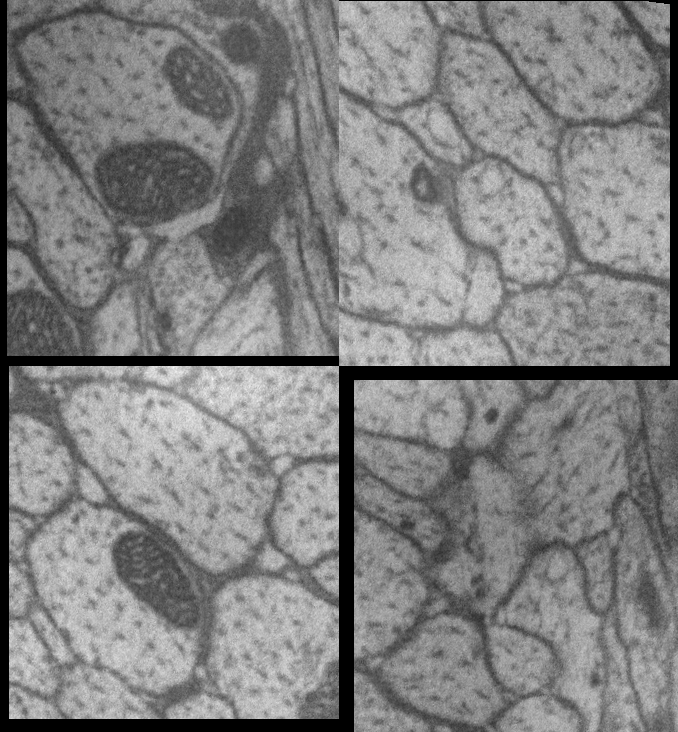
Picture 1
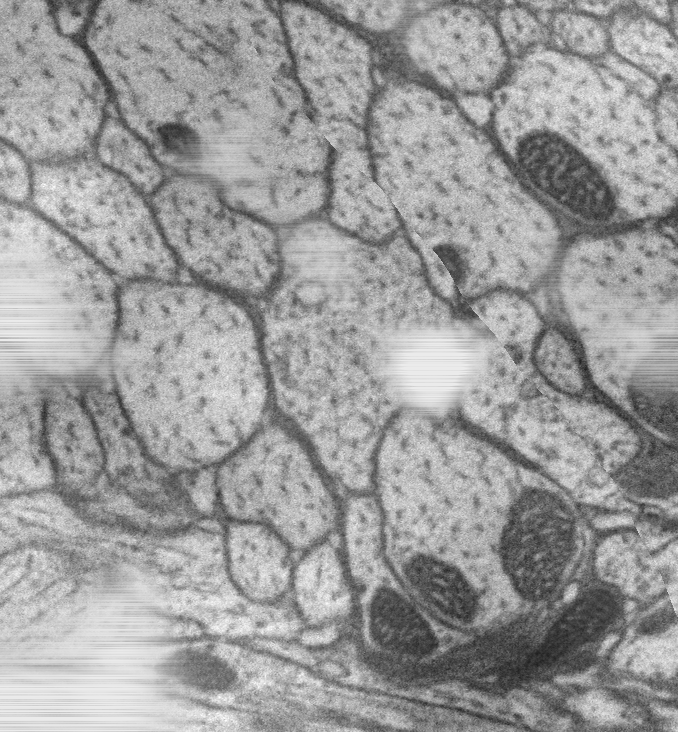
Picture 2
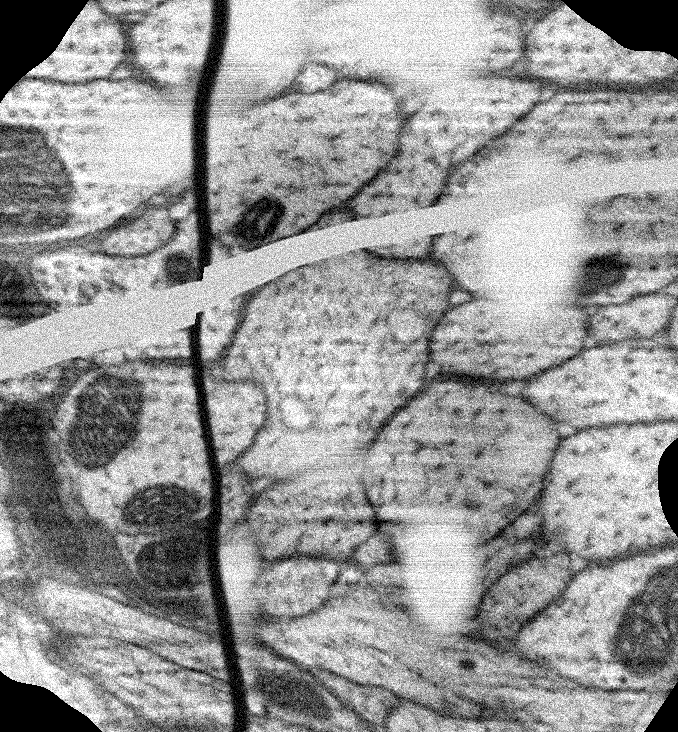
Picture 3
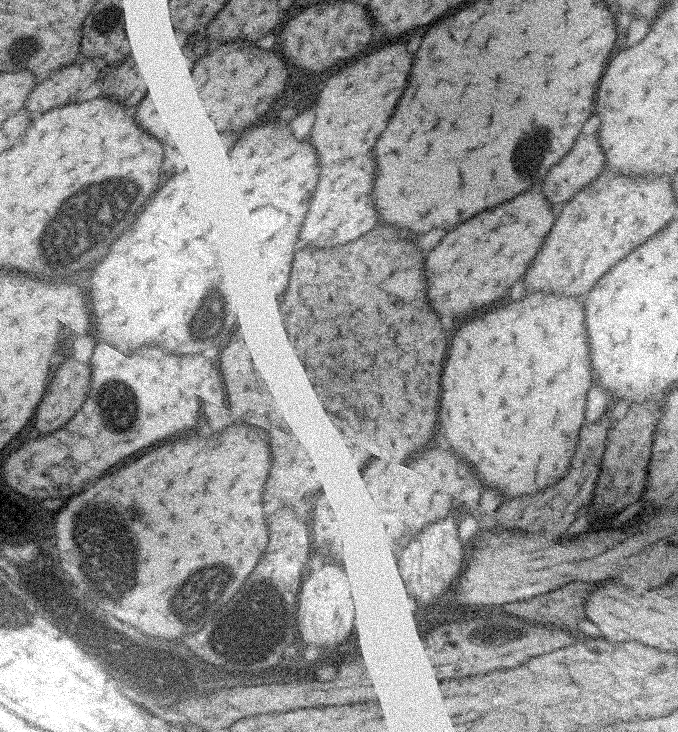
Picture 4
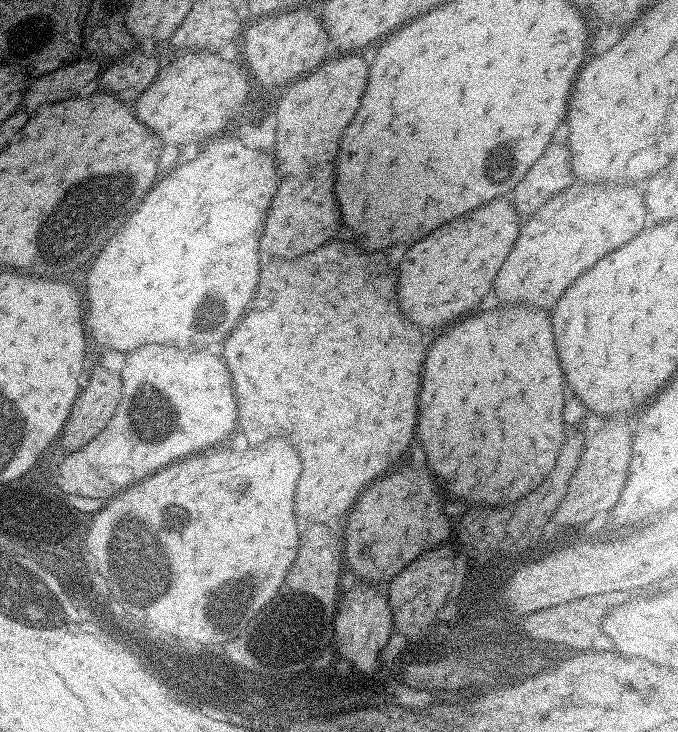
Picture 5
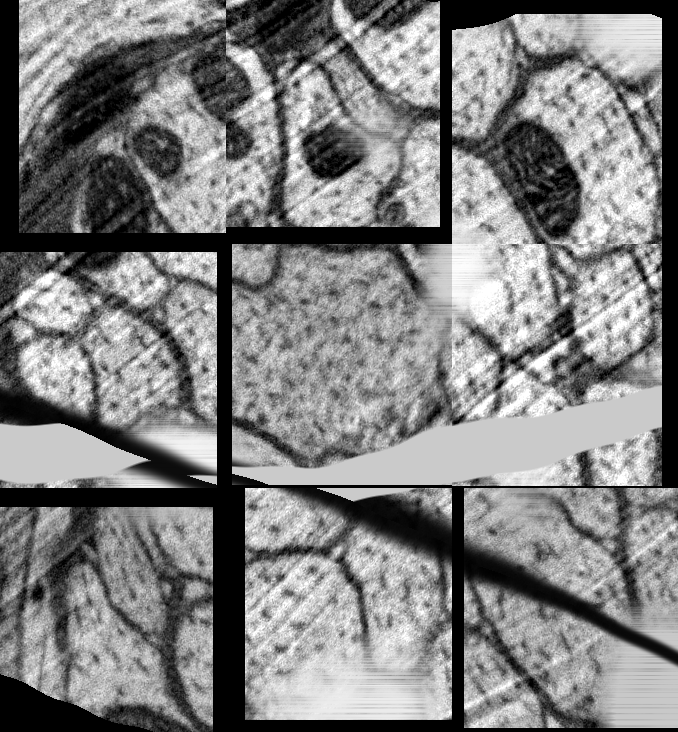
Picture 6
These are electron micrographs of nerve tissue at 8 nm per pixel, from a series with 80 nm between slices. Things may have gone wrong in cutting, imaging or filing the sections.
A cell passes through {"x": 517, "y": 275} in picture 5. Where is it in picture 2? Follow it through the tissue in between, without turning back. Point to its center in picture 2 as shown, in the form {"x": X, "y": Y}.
{"x": 101, "y": 208}

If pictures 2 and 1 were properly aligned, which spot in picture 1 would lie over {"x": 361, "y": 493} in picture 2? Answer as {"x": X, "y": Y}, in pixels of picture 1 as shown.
{"x": 116, "y": 4}

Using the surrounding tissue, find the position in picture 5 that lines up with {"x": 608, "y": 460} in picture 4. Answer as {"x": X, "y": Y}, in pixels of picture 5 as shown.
{"x": 590, "y": 454}

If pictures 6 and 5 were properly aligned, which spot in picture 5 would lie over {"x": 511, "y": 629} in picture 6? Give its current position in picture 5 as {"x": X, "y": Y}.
{"x": 538, "y": 127}

